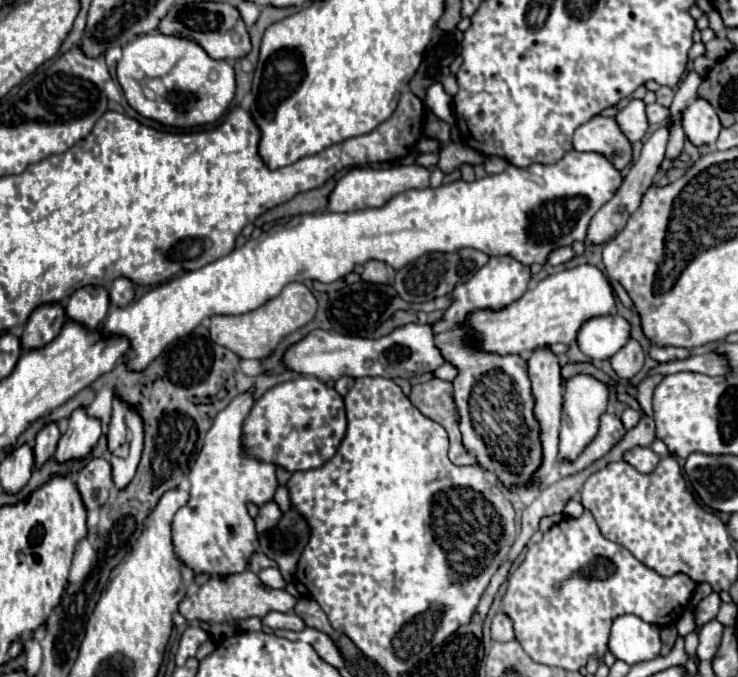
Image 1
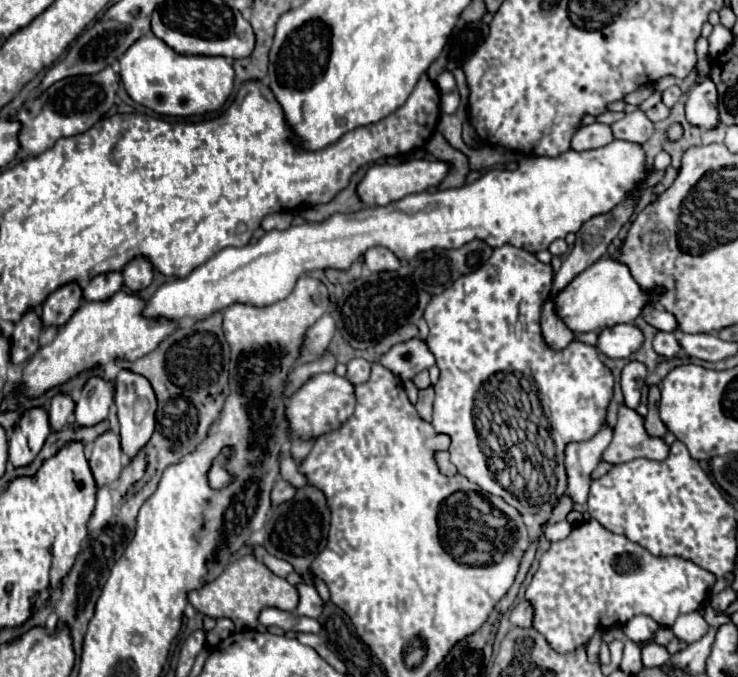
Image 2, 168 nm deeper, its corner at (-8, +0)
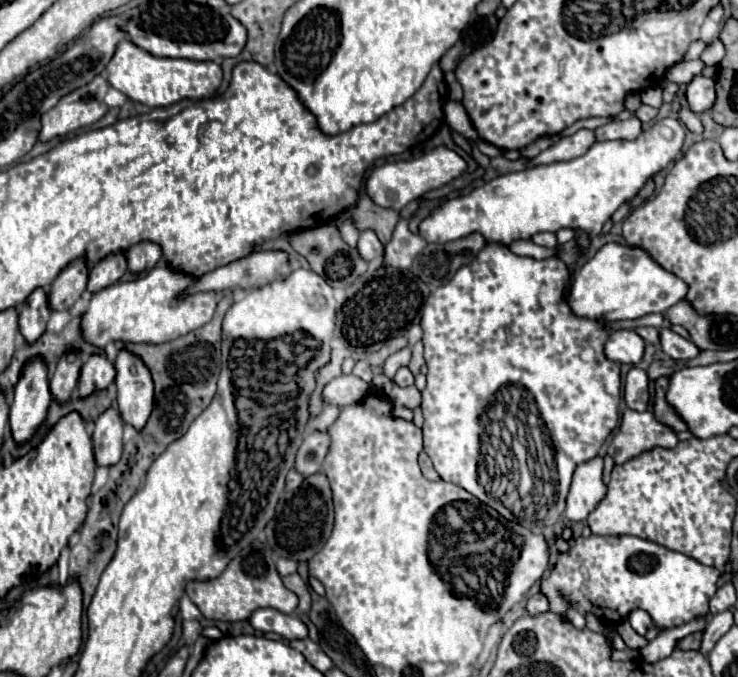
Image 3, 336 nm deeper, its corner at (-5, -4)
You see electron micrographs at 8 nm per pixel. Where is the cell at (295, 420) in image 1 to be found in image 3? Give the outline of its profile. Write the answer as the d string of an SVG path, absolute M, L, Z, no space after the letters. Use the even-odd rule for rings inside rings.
M340 375L324 387L322 401L324 405L336 405L336 407L354 405L358 399L362 399L368 393L368 389L370 385L358 379L356 375Z

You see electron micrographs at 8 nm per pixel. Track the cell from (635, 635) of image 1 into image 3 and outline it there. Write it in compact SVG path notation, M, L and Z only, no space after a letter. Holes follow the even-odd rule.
M642 609L632 611L632 613L628 615L628 621L630 621L632 629L634 629L636 633L640 633L640 635L646 635L646 631L652 627L652 619L650 619L650 615L648 615L646 611L642 611Z

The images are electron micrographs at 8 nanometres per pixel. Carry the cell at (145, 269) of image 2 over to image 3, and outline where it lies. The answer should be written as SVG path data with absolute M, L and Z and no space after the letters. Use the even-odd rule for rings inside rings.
M138 243L126 251L126 261L128 261L128 271L130 273L142 273L152 267L156 267L162 259L162 251L156 243Z

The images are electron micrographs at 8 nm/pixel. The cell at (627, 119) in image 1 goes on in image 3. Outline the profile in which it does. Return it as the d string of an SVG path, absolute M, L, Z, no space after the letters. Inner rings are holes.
M630 117L626 121L612 121L604 127L598 127L596 131L596 141L610 141L610 139L636 139L642 133L642 123L636 117Z

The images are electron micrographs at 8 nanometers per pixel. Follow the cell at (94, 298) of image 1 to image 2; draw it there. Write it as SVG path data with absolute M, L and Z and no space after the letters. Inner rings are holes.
M111 271L101 273L89 281L89 285L83 289L83 297L87 301L105 301L111 295L115 295L123 287L123 273Z

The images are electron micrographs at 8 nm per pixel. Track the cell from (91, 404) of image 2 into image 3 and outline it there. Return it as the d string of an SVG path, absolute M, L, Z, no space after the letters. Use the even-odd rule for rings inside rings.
M92 355L84 363L78 381L78 393L82 399L90 397L94 391L106 389L116 377L114 365L104 355Z

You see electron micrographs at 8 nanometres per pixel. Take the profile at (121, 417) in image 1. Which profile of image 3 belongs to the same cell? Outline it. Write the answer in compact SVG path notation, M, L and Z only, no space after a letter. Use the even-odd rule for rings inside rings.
M128 351L118 353L114 367L116 367L116 389L118 389L120 417L126 425L132 425L136 431L140 431L140 429L144 429L144 425L152 413L152 407L154 407L154 385L152 385L150 371L140 361L140 357L136 357Z

